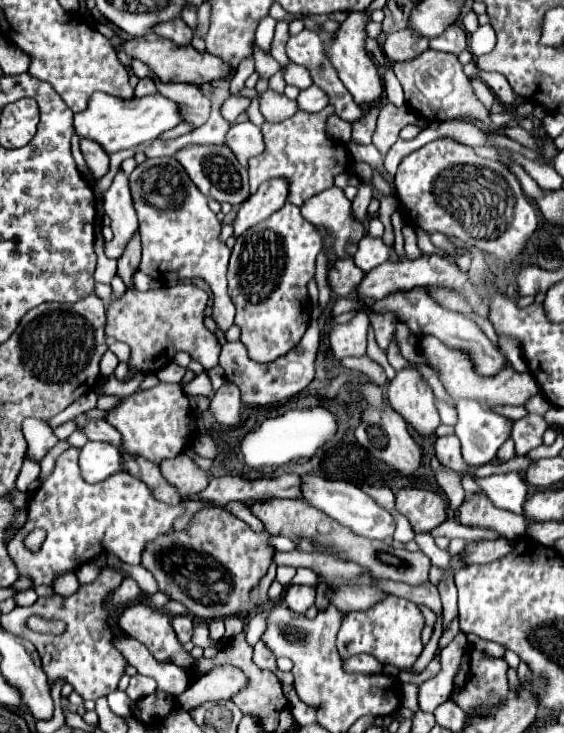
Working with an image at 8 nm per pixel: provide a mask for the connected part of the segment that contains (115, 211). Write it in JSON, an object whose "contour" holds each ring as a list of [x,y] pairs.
{"contour":[[[119,171],[111,183],[111,187],[103,195],[103,207],[111,219],[111,229],[113,229],[113,241],[105,243],[105,255],[111,259],[119,259],[127,243],[137,235],[139,223],[137,223],[137,213],[133,211],[133,201],[129,195],[129,179]]]}

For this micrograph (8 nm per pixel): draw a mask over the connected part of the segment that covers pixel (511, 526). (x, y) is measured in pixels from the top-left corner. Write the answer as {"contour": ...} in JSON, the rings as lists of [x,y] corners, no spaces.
{"contour":[[[485,493],[467,499],[459,511],[461,523],[467,527],[493,529],[510,540],[515,540],[526,532],[527,521],[524,516],[495,507]]]}

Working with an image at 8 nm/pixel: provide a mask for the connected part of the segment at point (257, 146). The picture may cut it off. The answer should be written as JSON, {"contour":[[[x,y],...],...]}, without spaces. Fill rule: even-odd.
{"contour":[[[237,123],[227,131],[225,145],[235,153],[239,163],[248,169],[248,159],[263,151],[263,135],[261,129],[253,123]]]}

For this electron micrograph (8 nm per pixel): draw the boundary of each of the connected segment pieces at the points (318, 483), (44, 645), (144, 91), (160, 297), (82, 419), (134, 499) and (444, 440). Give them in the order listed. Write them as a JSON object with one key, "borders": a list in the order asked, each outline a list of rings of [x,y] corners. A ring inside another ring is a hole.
{"borders":[[[[301,475],[301,497],[311,507],[321,509],[331,519],[349,527],[355,535],[361,535],[367,539],[389,539],[395,531],[395,521],[393,521],[391,513],[387,509],[383,509],[381,505],[377,505],[369,495],[365,495],[359,487],[355,487],[349,481],[335,481],[335,479],[325,479],[325,477]]],[[[103,569],[93,583],[81,585],[73,595],[61,597],[53,593],[51,597],[39,597],[31,607],[15,607],[11,613],[1,617],[1,627],[13,635],[21,635],[23,639],[31,641],[41,655],[43,671],[47,675],[49,687],[55,685],[57,679],[73,685],[73,689],[83,699],[99,699],[117,689],[117,683],[125,669],[123,655],[111,643],[111,629],[105,625],[105,611],[103,599],[105,595],[123,581],[123,575],[117,569]],[[29,615],[43,615],[49,619],[61,619],[67,623],[67,631],[61,637],[41,637],[31,633],[25,627]]],[[[151,77],[139,79],[139,83],[137,83],[137,87],[135,87],[135,95],[137,95],[137,97],[141,97],[141,95],[151,95],[151,93],[155,93],[155,91],[157,91],[157,87],[155,87],[155,81],[153,81]]],[[[179,283],[179,285],[175,285],[175,287],[159,287],[159,289],[149,289],[149,291],[137,291],[137,289],[127,289],[127,293],[121,297],[121,299],[113,299],[113,303],[107,307],[107,335],[111,335],[111,337],[115,337],[117,341],[123,341],[123,343],[127,343],[129,347],[131,347],[131,359],[129,359],[129,367],[131,367],[131,373],[129,373],[129,377],[133,375],[133,373],[137,373],[137,371],[159,371],[159,369],[163,369],[165,365],[169,365],[171,361],[173,361],[173,357],[175,357],[175,353],[173,351],[187,351],[195,361],[199,361],[205,369],[209,369],[209,367],[215,367],[217,365],[217,361],[219,361],[219,353],[221,353],[221,345],[219,345],[219,339],[217,339],[217,335],[213,333],[213,331],[209,331],[207,327],[205,327],[205,323],[203,323],[203,311],[205,311],[205,307],[207,307],[207,301],[209,301],[209,295],[203,291],[203,289],[199,289],[199,287],[195,287],[195,285],[185,285],[185,283]]],[[[81,413],[73,421],[77,423],[77,429],[83,429],[89,441],[109,441],[119,447],[121,435],[105,419],[91,419],[87,417],[87,413]]],[[[71,447],[59,455],[55,471],[31,497],[29,519],[9,541],[9,553],[21,563],[21,575],[29,575],[35,585],[51,585],[55,575],[73,571],[103,553],[115,553],[121,561],[137,565],[143,545],[173,529],[173,521],[183,513],[183,503],[167,505],[155,499],[151,489],[129,473],[117,473],[103,483],[87,483],[79,471],[79,449]],[[33,529],[47,531],[45,545],[37,553],[29,551],[23,543]]],[[[447,435],[447,437],[439,437],[435,441],[435,453],[441,465],[447,465],[455,471],[467,471],[467,465],[461,457],[461,445],[459,439],[455,435]]]]}

